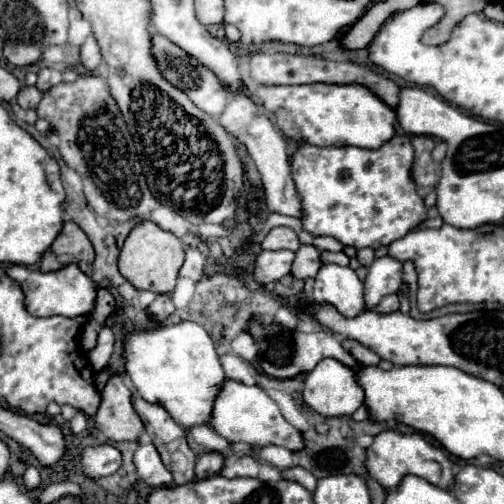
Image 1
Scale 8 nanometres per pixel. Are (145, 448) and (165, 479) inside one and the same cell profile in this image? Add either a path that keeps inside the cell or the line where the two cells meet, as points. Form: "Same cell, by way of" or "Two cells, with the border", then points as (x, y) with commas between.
Same cell, by way of (148, 465), (163, 476)

